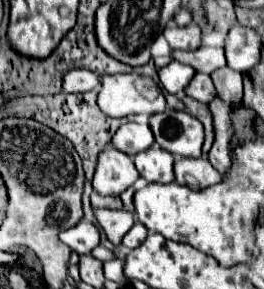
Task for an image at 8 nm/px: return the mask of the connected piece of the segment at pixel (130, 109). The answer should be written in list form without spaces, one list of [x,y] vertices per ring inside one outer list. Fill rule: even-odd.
[[[137,73],[105,75],[97,103],[109,117],[127,117],[135,113],[155,115],[165,109],[161,87],[151,77]]]

